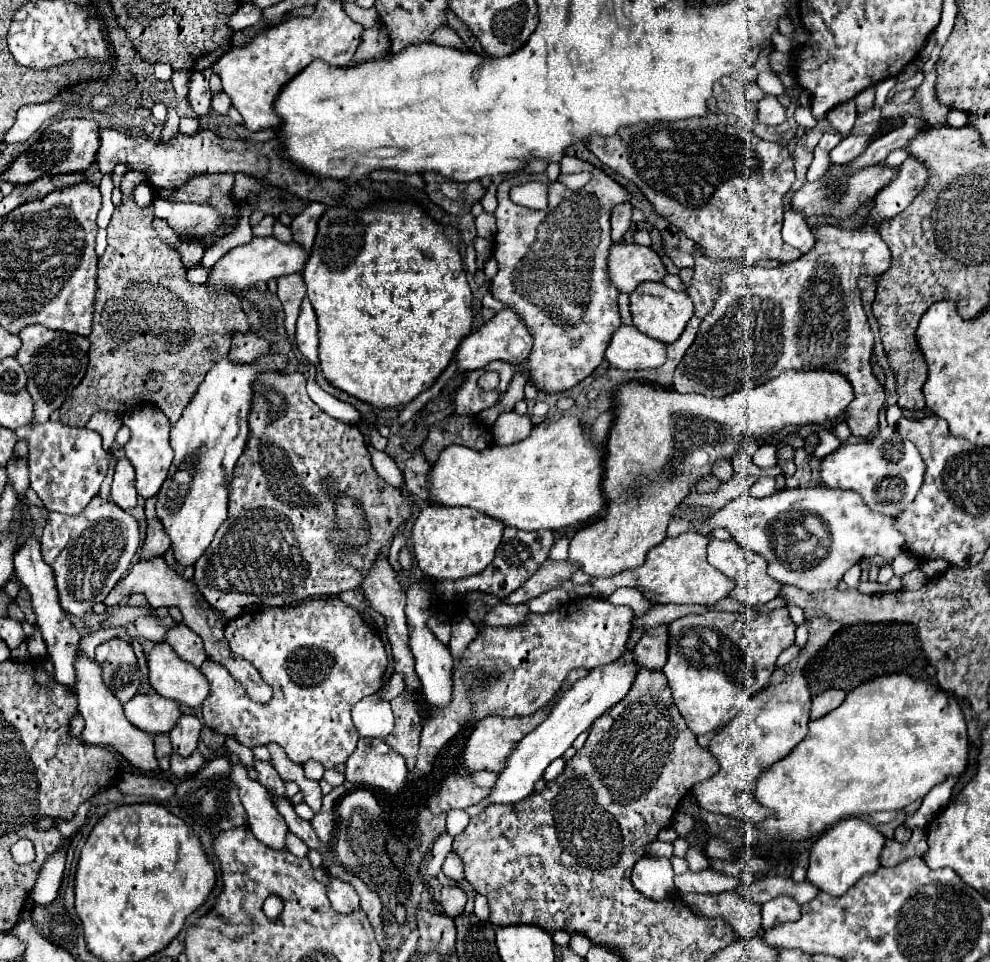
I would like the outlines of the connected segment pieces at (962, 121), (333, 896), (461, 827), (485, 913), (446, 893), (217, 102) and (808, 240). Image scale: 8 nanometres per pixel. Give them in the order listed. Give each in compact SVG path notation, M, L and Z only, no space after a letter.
M950 110L950 114L946 116L946 126L958 128L958 126L966 126L966 124L968 124L968 116L960 110Z
M328 874L330 882L328 882L328 898L330 898L330 904L334 906L336 912L342 912L342 914L350 914L354 910L360 910L360 902L358 902L358 894L356 890L352 888L352 884Z
M450 810L446 820L448 820L448 834L458 836L466 830L466 826L470 822L470 816L466 814L466 810Z
M476 896L476 902L474 902L474 914L480 918L480 920L490 920L490 908L488 908L488 902L484 896Z
M448 886L448 888L442 888L442 894L440 894L440 904L444 908L444 914L450 916L450 918L456 918L464 906L466 906L466 892L460 888L460 886Z
M224 92L212 96L212 110L216 110L218 114L228 114L228 108L230 108L230 98Z
M788 206L786 216L784 216L784 226L782 226L782 240L800 252L808 252L814 246L814 234L808 230L804 216L796 212L792 206Z

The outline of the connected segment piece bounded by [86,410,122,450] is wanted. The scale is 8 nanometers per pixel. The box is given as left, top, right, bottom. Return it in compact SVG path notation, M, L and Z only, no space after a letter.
M96 412L90 416L86 428L98 432L102 436L102 444L104 444L104 450L110 450L112 444L114 444L114 438L116 438L116 432L118 428L122 426L122 420L120 416L116 416L114 412Z

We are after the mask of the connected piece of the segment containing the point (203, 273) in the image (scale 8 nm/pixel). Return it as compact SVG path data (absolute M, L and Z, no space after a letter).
M194 266L194 268L188 270L188 280L190 280L190 282L196 282L196 284L204 284L204 282L208 282L208 276L210 276L210 268Z

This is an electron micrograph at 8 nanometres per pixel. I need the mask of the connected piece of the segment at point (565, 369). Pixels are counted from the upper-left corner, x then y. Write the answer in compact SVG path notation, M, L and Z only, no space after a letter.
M564 156L564 160L560 162L560 174L576 174L576 172L590 172L592 174L590 182L578 190L570 190L560 180L550 184L548 206L544 210L518 206L510 200L508 192L512 186L528 180L548 182L546 174L524 174L506 180L498 186L498 208L494 212L498 224L498 234L494 238L494 258L498 260L498 272L490 280L490 292L496 300L502 300L508 308L524 316L534 336L534 348L526 364L530 370L528 378L536 384L536 388L546 392L568 390L578 382L582 382L586 376L590 376L604 360L604 350L612 334L622 324L616 304L618 292L612 280L608 278L608 252L613 244L610 213L616 204L628 202L630 194L600 168L580 158Z

